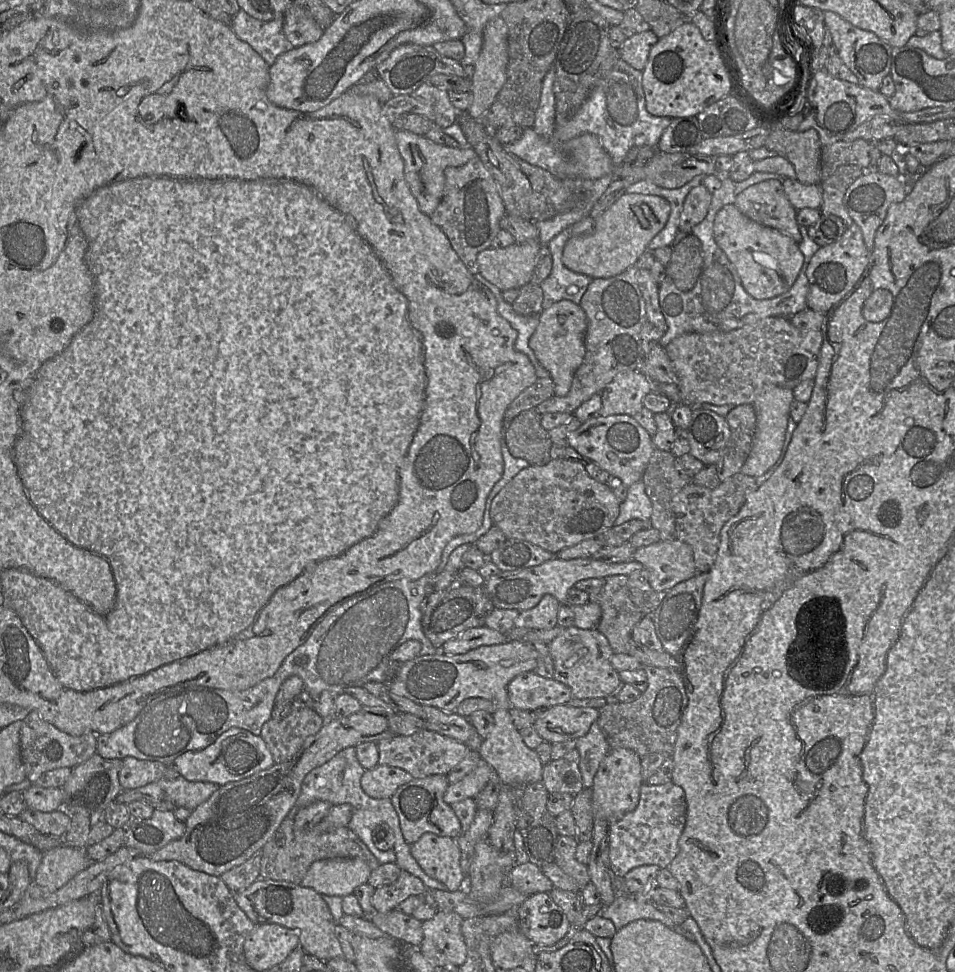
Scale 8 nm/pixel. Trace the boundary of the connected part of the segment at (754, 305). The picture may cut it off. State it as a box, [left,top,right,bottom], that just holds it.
[659,171,820,347]

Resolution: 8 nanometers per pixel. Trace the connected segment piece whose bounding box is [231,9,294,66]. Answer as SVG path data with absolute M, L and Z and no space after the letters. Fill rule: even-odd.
M240 9L232 17L231 28L240 40L247 43L269 66L273 65L281 54L294 48L283 32L283 16L262 21Z

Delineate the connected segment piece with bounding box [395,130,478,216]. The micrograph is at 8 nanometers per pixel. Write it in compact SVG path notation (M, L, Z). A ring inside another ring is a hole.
M396 130L395 140L404 165L405 180L416 199L420 211L430 216L439 205L445 186L444 170L447 167L458 167L472 158L478 157L473 148L449 147L429 141L410 131Z

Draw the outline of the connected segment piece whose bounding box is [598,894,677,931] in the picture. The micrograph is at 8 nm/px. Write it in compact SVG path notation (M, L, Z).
M617 894L613 903L603 906L598 915L611 920L616 930L640 919L660 921L674 931L677 925L651 902L639 902L628 894Z

